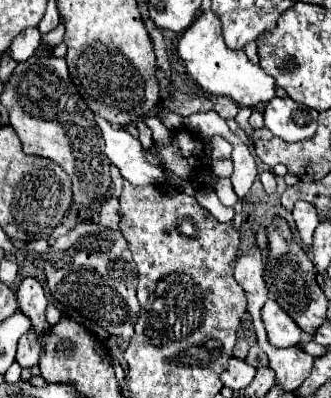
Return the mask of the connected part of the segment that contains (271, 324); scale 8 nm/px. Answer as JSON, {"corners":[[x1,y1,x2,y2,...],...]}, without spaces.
{"corners":[[268,299,264,303,262,323,274,347,294,347,302,337,302,329,288,317,288,313,274,299]]}

